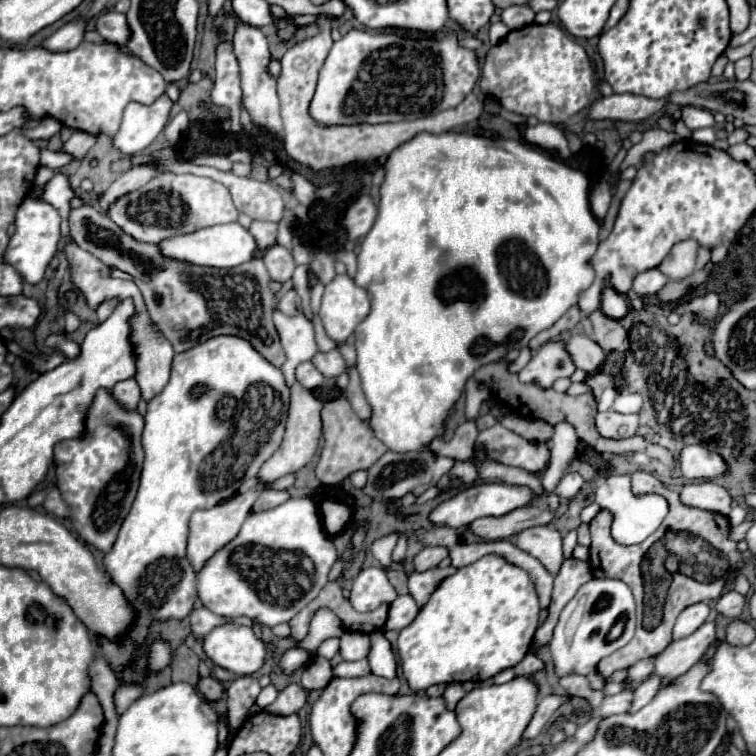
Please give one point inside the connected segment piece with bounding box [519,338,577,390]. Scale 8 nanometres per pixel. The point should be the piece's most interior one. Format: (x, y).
(552, 361)

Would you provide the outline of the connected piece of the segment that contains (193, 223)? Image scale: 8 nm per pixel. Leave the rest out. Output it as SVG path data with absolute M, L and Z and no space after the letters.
M159 174L137 192L119 198L109 208L109 218L135 240L159 244L159 240L167 240L171 236L233 222L237 220L237 208L233 206L229 190L211 178L195 174Z

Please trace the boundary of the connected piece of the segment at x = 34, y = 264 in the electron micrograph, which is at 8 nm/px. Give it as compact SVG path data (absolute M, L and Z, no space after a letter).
M25 198L23 204L17 210L17 220L15 220L15 234L11 236L5 254L3 254L3 262L11 264L17 274L21 278L25 278L29 284L37 284L43 274L47 264L51 262L51 258L57 252L57 244L61 240L61 230L59 230L61 218L59 212L43 202L37 202L33 198Z

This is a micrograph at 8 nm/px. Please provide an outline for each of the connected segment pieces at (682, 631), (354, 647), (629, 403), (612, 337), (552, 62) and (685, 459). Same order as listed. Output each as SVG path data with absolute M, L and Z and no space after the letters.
M705 602L687 606L677 616L677 622L675 622L675 628L673 628L673 638L679 640L679 638L685 638L685 636L693 634L707 620L707 616L709 616L709 606Z
M345 632L341 636L343 660L361 660L369 652L369 636L363 632Z
M623 392L615 398L613 402L613 408L617 412L623 412L623 414L631 414L631 412L639 412L643 406L643 398L639 394L629 394L629 392Z
M601 310L591 312L589 320L593 324L593 338L605 352L623 350L627 346L627 330L617 320L607 318Z
M531 24L513 30L505 40L487 52L481 90L493 96L503 108L523 116L535 116L539 122L567 122L591 104L595 90L593 70L583 46L557 24Z
M683 446L679 456L679 468L681 474L691 480L715 478L729 470L727 462L719 454L709 452L705 446Z

